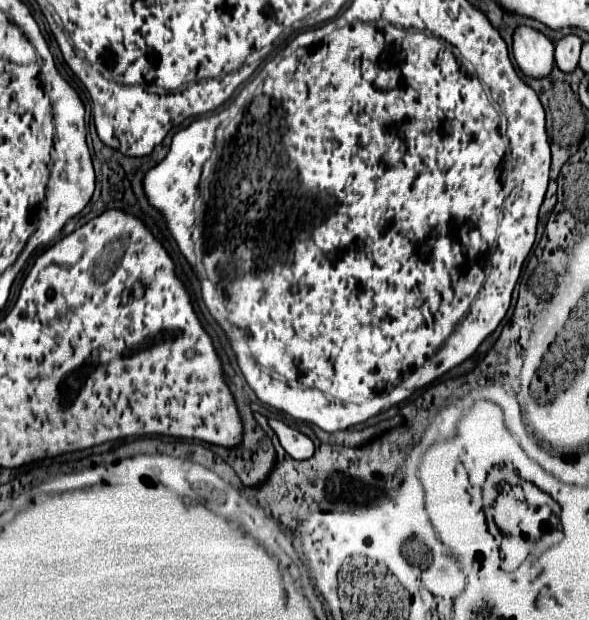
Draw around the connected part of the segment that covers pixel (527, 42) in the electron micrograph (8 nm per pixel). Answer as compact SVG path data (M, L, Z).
M518 26L514 30L512 54L526 76L550 76L554 64L554 44L542 32L530 26Z

